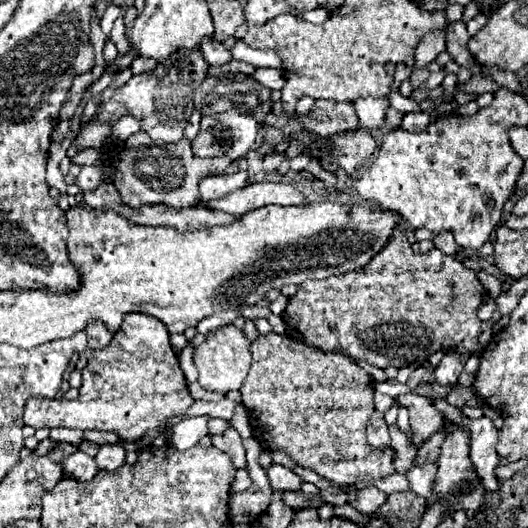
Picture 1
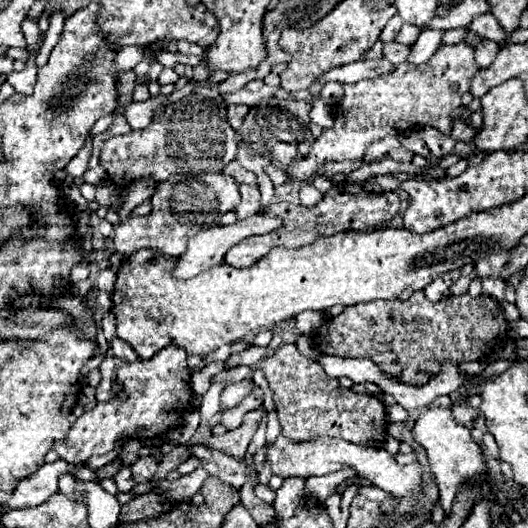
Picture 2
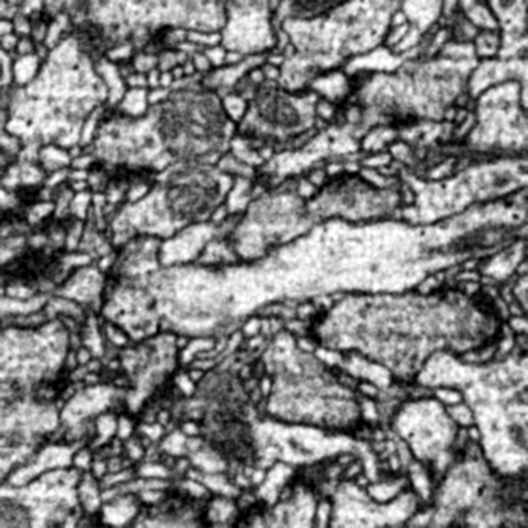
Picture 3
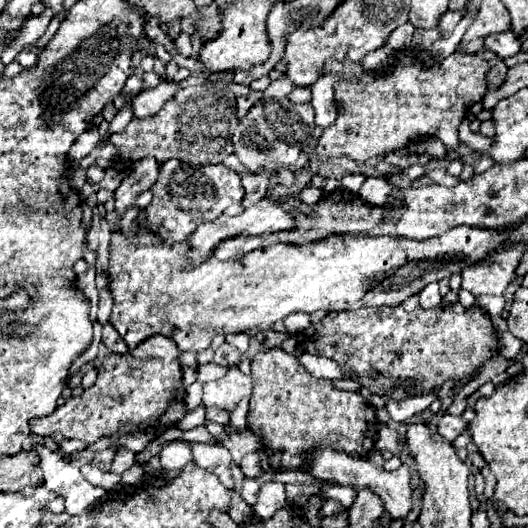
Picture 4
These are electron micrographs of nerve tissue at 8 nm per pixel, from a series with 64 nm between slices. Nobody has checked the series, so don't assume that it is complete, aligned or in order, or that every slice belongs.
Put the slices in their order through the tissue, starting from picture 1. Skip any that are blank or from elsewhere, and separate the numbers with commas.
1, 4, 2, 3

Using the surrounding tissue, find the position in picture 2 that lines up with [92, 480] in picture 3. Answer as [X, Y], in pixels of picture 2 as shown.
[106, 497]

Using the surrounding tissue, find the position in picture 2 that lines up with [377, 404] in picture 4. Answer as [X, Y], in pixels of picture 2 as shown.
[391, 398]

